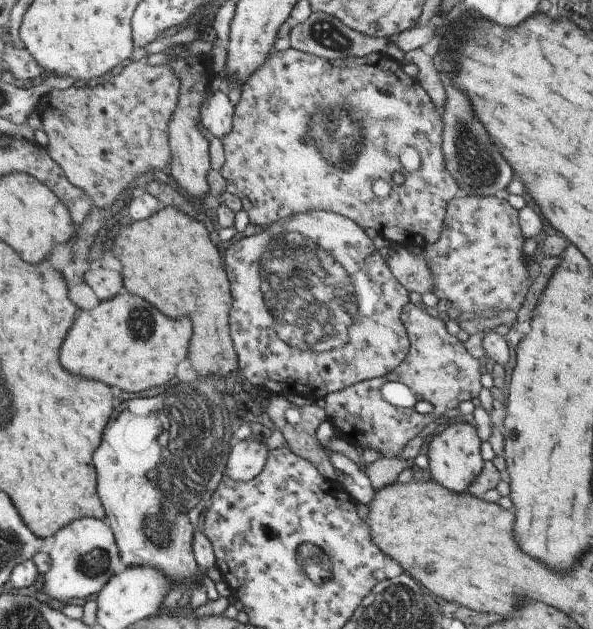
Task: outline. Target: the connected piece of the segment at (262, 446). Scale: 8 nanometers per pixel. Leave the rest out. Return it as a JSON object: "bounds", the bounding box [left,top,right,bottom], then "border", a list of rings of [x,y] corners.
{"bounds":[229,439,270,481],"border":[[[257,439],[238,441],[229,459],[229,475],[235,481],[253,481],[268,467],[270,449],[266,443]]]}

